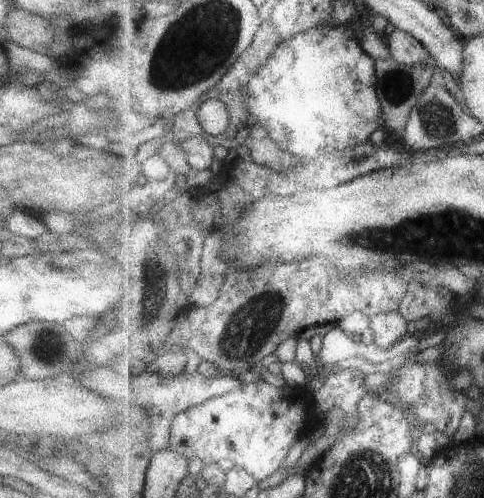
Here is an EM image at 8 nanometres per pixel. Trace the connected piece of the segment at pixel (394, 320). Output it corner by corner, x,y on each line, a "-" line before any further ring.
400,311
374,315
370,320
368,335
383,351
409,336
410,321

